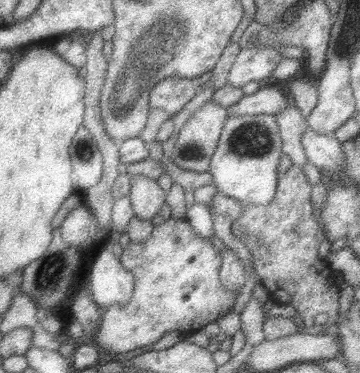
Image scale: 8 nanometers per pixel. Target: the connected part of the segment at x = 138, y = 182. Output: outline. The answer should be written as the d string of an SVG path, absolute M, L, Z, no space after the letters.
M137 175L131 181L129 199L131 199L135 219L151 221L159 213L159 207L165 203L165 191L161 191L157 181Z

